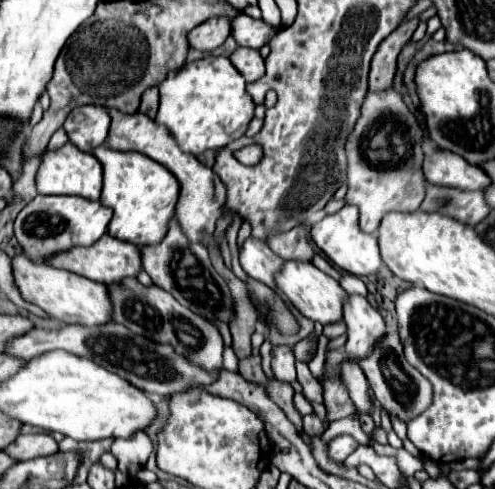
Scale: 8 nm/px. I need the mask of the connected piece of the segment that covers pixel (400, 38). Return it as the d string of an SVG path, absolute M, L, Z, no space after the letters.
M419 16L403 22L395 32L391 32L391 36L387 36L379 44L379 48L371 60L369 92L381 92L381 90L391 88L395 68L397 68L397 56L399 56L401 48L411 40L417 24L419 24Z

